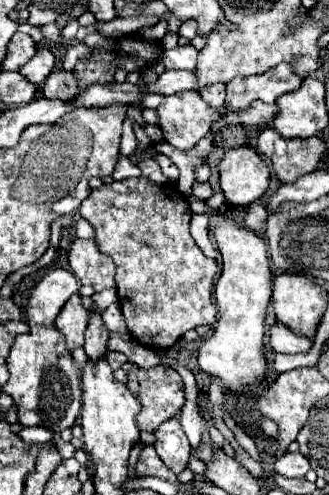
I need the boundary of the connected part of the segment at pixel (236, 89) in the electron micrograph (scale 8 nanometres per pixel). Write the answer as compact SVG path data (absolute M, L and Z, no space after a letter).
M281 63L279 67L267 71L265 75L253 75L253 77L235 77L227 83L227 97L225 105L229 111L243 111L251 105L251 101L265 101L275 103L277 97L283 93L295 91L303 79L299 79L287 63Z

